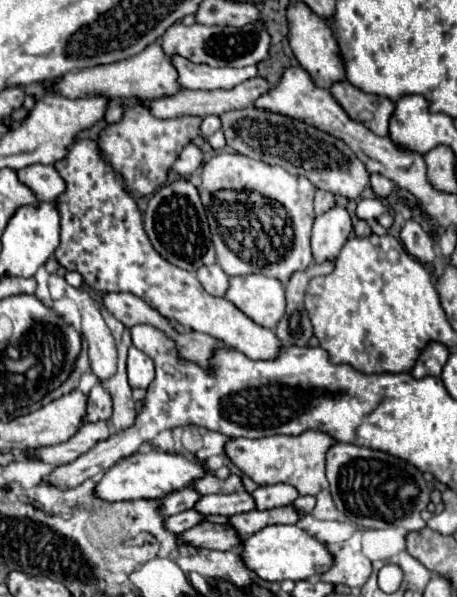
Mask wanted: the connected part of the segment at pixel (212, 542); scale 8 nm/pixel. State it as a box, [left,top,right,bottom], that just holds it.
[179,522,243,550]

